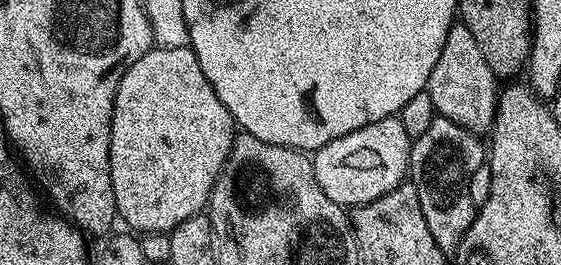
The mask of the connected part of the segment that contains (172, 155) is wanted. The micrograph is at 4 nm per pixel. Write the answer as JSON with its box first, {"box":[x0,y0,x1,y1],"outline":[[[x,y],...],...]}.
{"box":[110,46,236,235],"outline":[[[158,46],[151,48],[120,80],[120,88],[116,88],[116,100],[114,101],[114,111],[112,112],[112,132],[110,133],[110,171],[112,172],[112,188],[116,192],[116,208],[118,209],[118,218],[126,221],[131,231],[139,235],[160,232],[165,234],[175,230],[184,220],[188,220],[193,214],[201,214],[207,209],[210,193],[228,160],[231,148],[234,147],[236,137],[236,123],[234,117],[220,104],[220,96],[212,92],[212,84],[208,84],[208,76],[204,76],[204,68],[200,68],[200,60],[196,52],[189,46],[184,48],[168,48],[167,46]]]}

